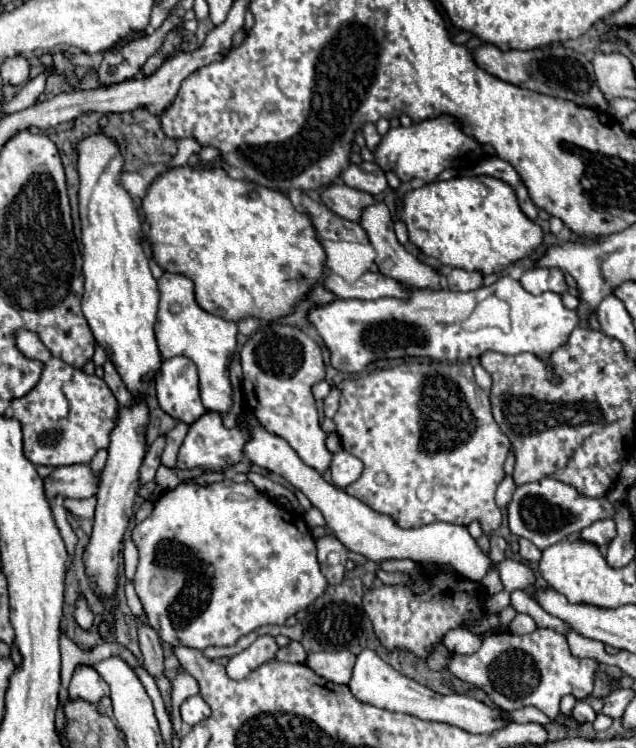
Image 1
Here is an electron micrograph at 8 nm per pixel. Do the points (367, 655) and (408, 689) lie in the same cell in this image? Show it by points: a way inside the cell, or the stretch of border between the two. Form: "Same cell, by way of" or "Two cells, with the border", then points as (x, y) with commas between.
Same cell, by way of (382, 685)

